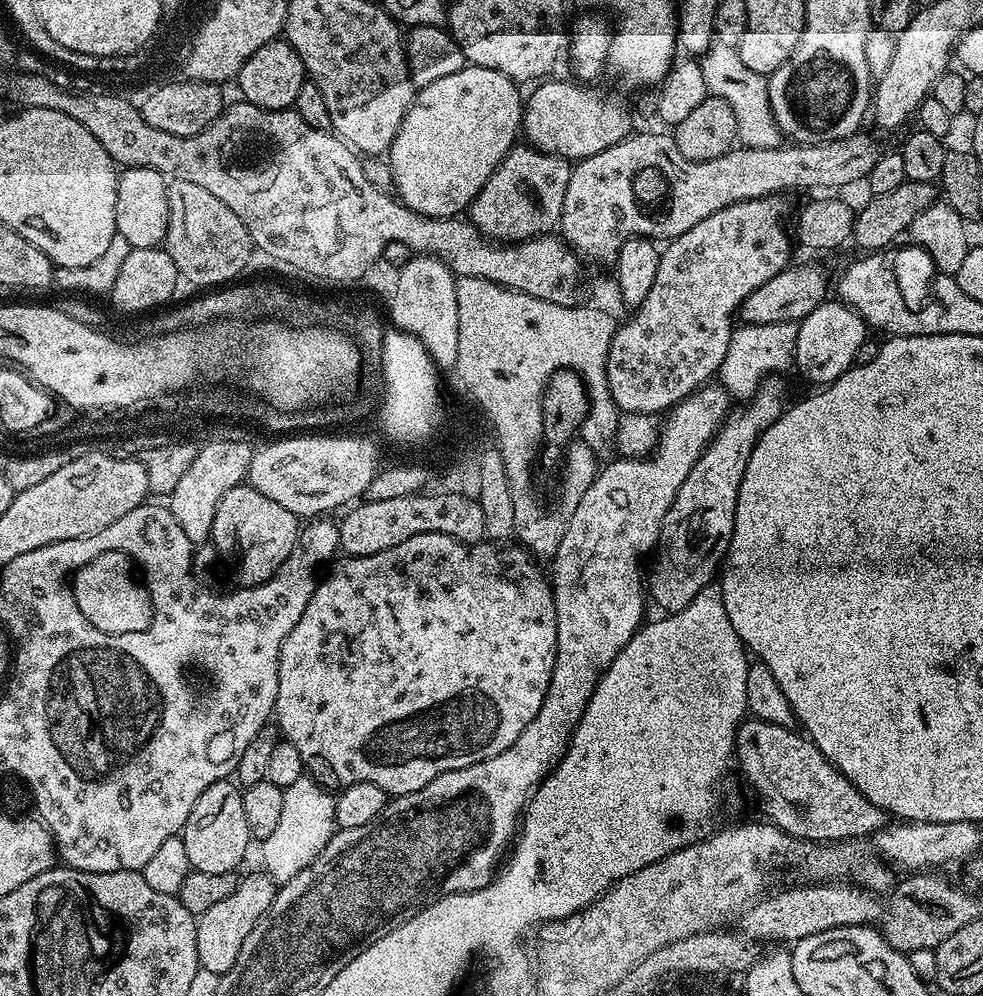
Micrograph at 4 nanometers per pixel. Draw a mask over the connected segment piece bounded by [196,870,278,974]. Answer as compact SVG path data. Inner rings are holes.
M257 870L237 883L234 894L222 898L222 902L210 906L210 910L201 914L196 922L196 937L198 962L205 973L208 971L223 974L230 970L230 966L234 966L238 950L242 950L242 942L246 942L250 930L254 930L257 922L264 917L264 912L270 910L277 887L276 881L271 876Z

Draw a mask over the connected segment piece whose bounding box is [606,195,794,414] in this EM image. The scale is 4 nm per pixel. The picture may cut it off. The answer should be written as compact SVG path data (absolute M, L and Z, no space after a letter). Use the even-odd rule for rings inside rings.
M774 195L734 202L722 210L714 210L710 218L702 218L686 234L678 234L663 245L650 294L629 315L632 317L617 327L610 342L606 378L621 413L667 413L719 373L734 331L732 316L734 320L740 304L746 302L751 292L789 267L793 259L794 240L789 229L788 232L784 229L784 204L780 200L779 195Z

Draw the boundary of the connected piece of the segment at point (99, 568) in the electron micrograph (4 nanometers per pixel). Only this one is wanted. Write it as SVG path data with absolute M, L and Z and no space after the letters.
M102 550L97 558L77 569L72 576L72 593L82 616L96 630L117 636L141 633L153 621L153 604L148 589L134 580L134 562L122 551Z

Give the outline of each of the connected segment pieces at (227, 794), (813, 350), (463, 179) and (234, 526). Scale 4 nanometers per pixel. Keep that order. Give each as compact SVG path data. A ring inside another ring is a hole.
M231 779L219 780L202 790L198 802L194 802L194 810L190 810L190 818L186 818L182 833L192 871L226 874L239 869L239 864L248 852L248 844L250 845L246 813L242 806L243 797L243 791Z
M829 298L810 310L810 314L799 321L799 325L794 364L816 386L832 384L843 372L853 367L857 363L859 348L870 336L870 329L863 318L850 305L836 298Z
M468 64L458 74L438 78L430 86L415 93L412 108L402 118L402 126L389 146L386 159L392 171L392 187L401 204L411 212L447 220L461 215L475 200L478 190L486 186L486 178L508 156L522 132L524 100L517 81L498 70Z
M241 486L230 489L227 494L218 502L218 510L214 514L214 526L210 542L218 553L219 559L224 560L232 567L232 572L237 576L239 583L244 586L261 584L266 582L271 576L279 572L280 567L290 558L290 554L296 549L300 538L302 524L294 513L278 505L271 498L266 498L266 494L258 494L250 486Z

